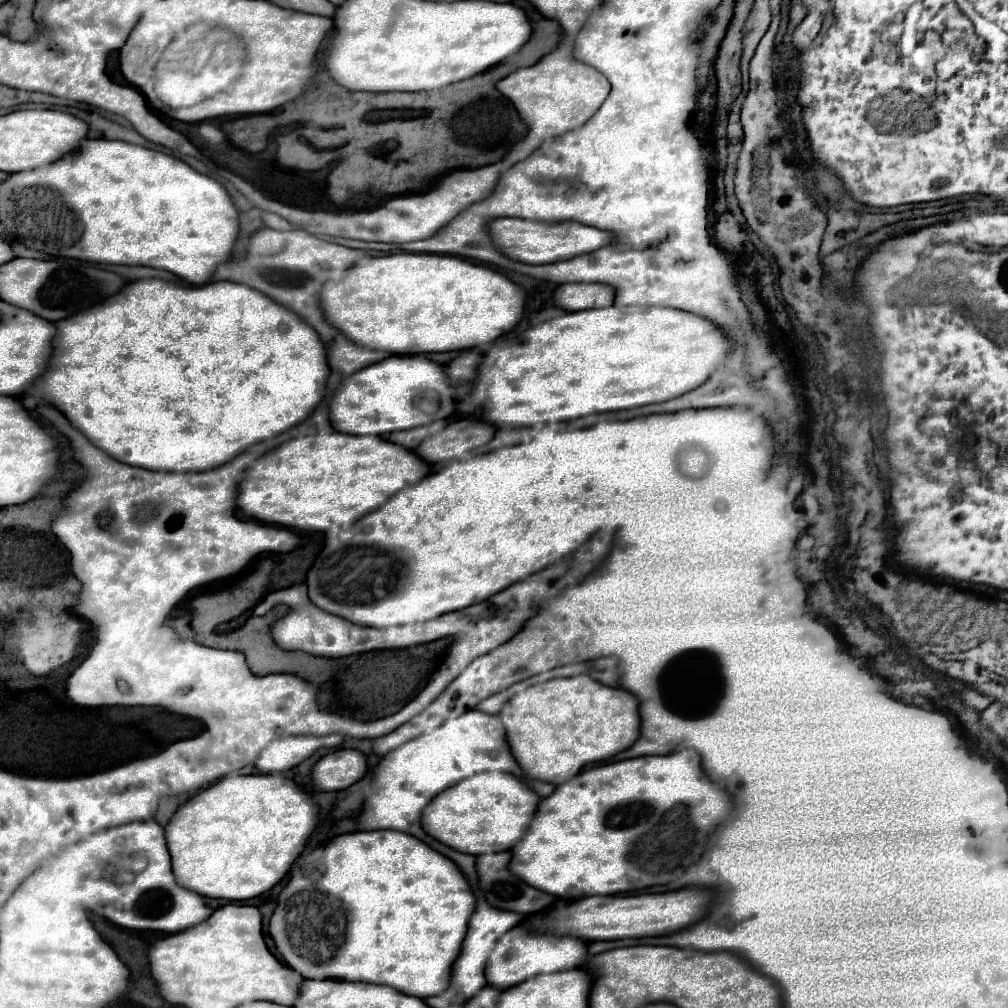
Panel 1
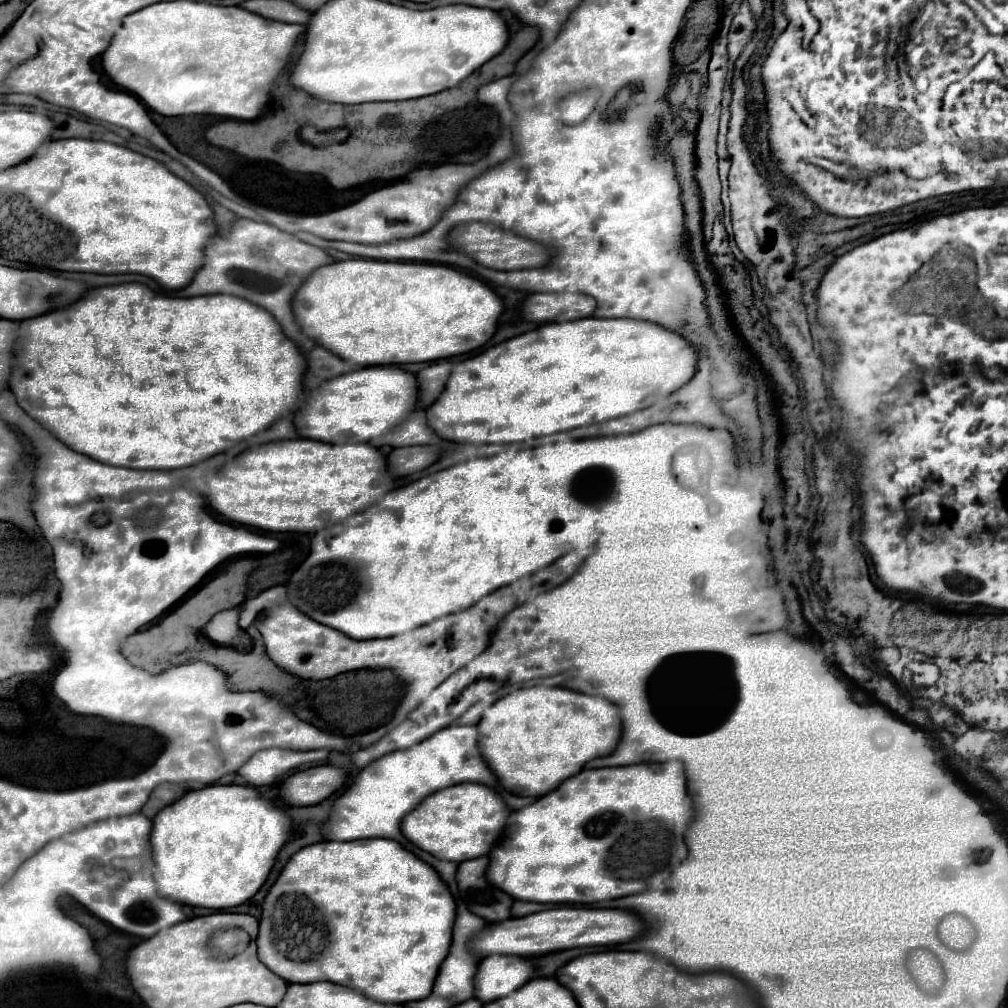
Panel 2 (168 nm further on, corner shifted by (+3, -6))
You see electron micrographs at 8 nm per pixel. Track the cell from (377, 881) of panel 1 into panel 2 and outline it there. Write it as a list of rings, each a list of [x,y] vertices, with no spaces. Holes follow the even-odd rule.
[[[371,838],[371,840],[353,840],[353,842],[319,842],[301,848],[291,856],[283,872],[279,874],[277,882],[271,886],[271,892],[267,894],[263,902],[263,916],[259,922],[259,936],[257,936],[257,950],[261,962],[269,966],[277,976],[285,978],[285,982],[335,982],[343,986],[353,986],[355,990],[361,990],[367,998],[373,998],[377,1002],[393,1002],[393,1004],[405,1004],[413,1000],[423,1000],[431,994],[433,982],[437,978],[437,970],[441,962],[445,960],[451,938],[453,938],[453,922],[455,922],[455,900],[447,888],[447,884],[441,880],[435,868],[431,868],[427,862],[419,860],[413,852],[405,850],[399,842],[387,840],[387,838]]]

